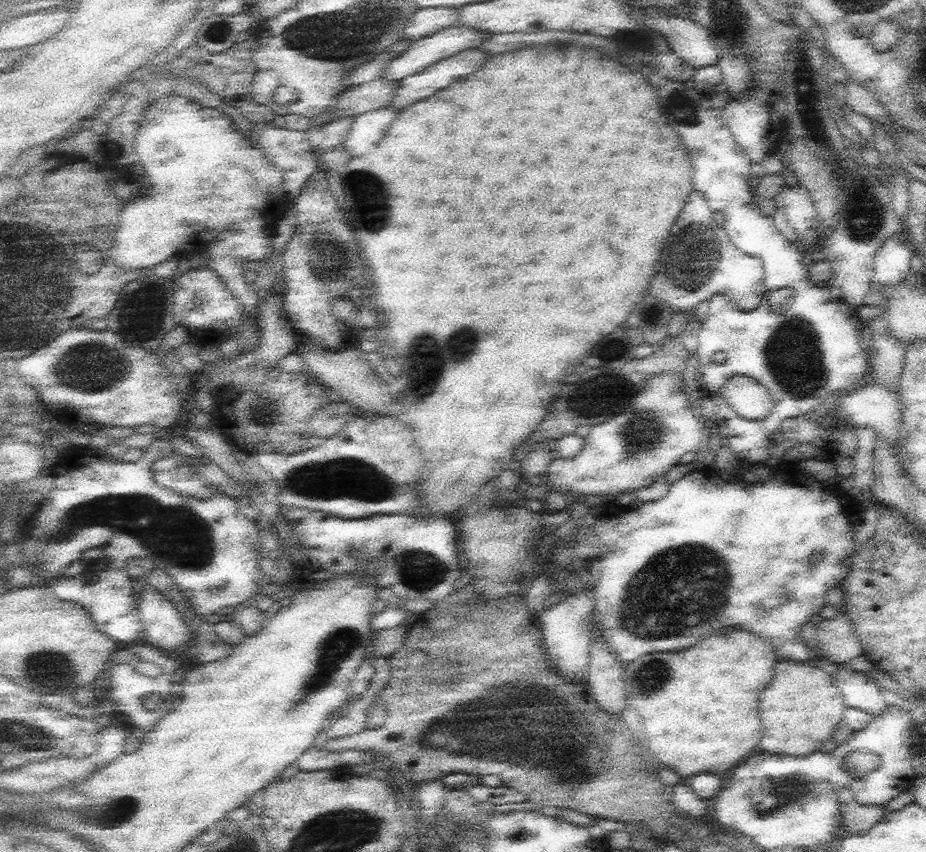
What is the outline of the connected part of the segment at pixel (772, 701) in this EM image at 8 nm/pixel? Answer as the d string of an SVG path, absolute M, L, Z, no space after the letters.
M780 662L776 666L776 674L772 684L760 696L760 714L764 724L764 738L760 748L770 754L794 754L798 756L810 755L821 751L826 740L834 736L834 730L844 720L844 712L848 710L840 688L836 686L834 674L816 668L818 664L802 664L802 662Z

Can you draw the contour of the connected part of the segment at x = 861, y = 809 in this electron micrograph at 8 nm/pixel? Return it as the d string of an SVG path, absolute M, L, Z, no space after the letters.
M856 799L846 806L846 810L844 810L844 804L841 804L840 810L843 819L842 834L866 834L886 814L882 804L880 806L864 806Z

